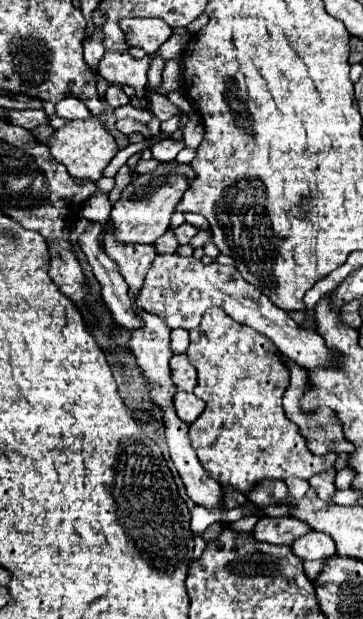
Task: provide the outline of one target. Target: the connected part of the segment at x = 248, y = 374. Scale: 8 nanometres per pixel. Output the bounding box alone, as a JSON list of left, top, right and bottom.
[185,307,337,495]

